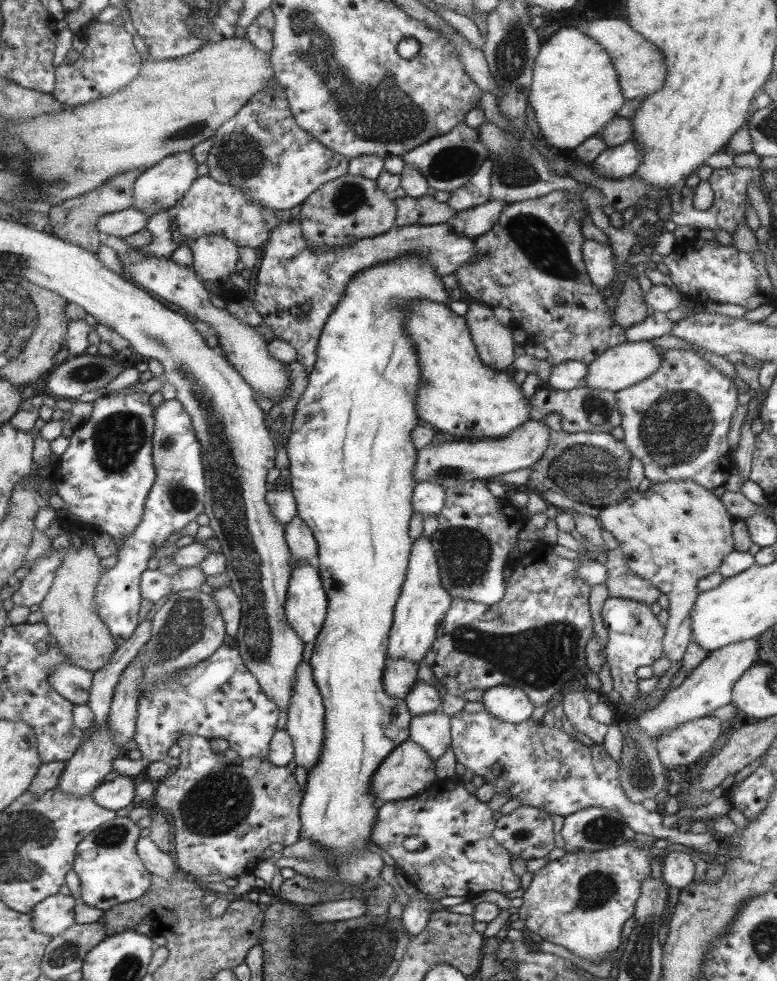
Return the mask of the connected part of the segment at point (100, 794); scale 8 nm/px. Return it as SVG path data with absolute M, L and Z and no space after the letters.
M119 774L110 783L97 788L92 796L106 810L118 811L132 803L135 789L129 776Z

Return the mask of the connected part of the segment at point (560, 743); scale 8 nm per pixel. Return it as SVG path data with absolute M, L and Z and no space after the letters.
M461 710L452 714L449 722L450 750L455 761L484 779L496 794L509 794L509 800L519 800L520 806L531 806L561 817L599 806L615 810L635 835L656 838L657 843L683 844L703 853L712 853L719 846L720 840L707 831L693 834L679 832L677 826L664 828L661 825L663 815L648 812L639 803L629 800L620 786L618 766L609 758L602 743L583 746L561 728L546 726L531 718L513 724L485 710L475 713Z

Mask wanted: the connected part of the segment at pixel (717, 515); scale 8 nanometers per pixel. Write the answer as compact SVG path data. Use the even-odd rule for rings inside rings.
M685 478L685 480L678 480L675 482L661 482L661 484L649 485L646 490L640 492L634 490L621 502L615 503L613 506L605 506L601 509L601 513L597 514L596 519L602 528L608 530L615 540L618 542L619 548L621 548L625 559L627 559L627 565L629 568L641 579L649 581L660 594L665 594L668 600L668 618L664 626L664 642L662 644L664 650L664 658L667 658L671 665L679 662L684 656L685 649L687 648L689 641L692 640L692 610L693 605L696 604L696 598L699 596L698 584L703 577L709 576L711 573L717 572L717 568L720 568L724 559L728 557L731 550L735 550L735 540L731 540L731 526L734 522L731 522L731 514L725 510L725 506L721 504L719 496L714 495L707 487L699 486L699 484Z

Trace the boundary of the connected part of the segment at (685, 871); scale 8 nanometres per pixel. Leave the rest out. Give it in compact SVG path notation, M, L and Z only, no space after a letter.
M669 851L663 860L659 860L662 872L662 882L668 888L673 887L679 891L692 882L693 858L679 851Z

